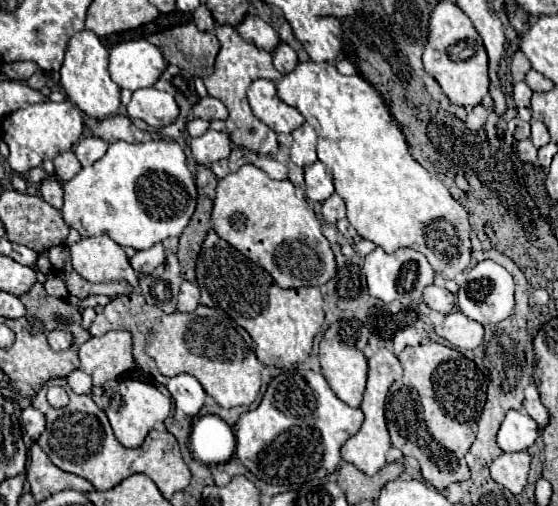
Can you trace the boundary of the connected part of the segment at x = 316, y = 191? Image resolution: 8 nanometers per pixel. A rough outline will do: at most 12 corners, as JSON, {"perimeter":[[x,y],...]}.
{"perimeter":[[321,161],[305,167],[305,193],[325,201],[335,193]]}

